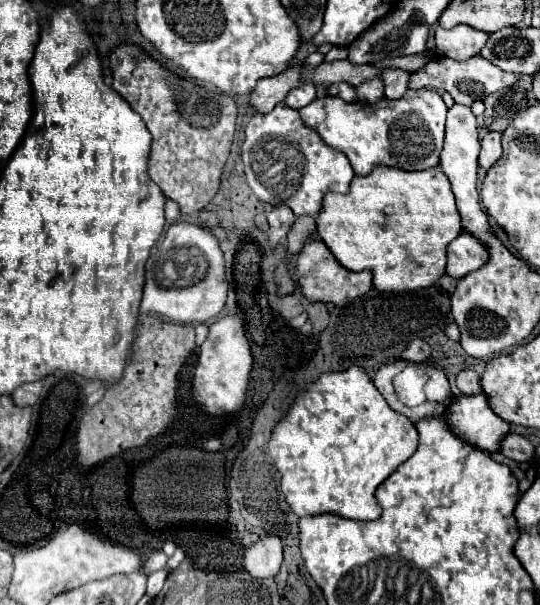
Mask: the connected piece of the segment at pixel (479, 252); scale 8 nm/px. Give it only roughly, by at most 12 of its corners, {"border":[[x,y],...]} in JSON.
{"border":[[470,235],[448,245],[446,273],[462,279],[488,263],[486,245]]}

